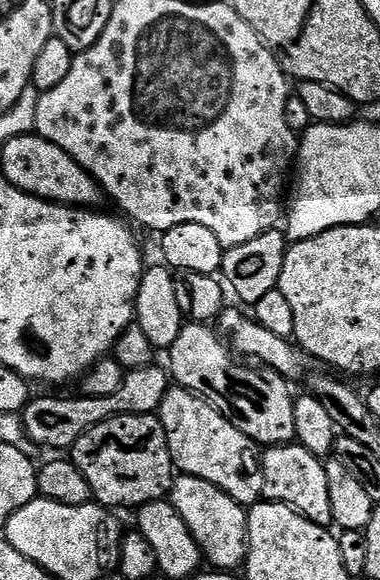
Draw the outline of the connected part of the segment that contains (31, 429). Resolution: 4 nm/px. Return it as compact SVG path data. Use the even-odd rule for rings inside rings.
M150 365L143 369L135 369L134 371L126 371L125 380L119 389L115 389L115 393L111 393L111 397L80 397L81 399L37 399L30 398L20 412L21 423L25 426L27 437L38 448L41 447L65 447L72 448L73 442L79 437L83 437L83 433L87 433L87 429L91 429L95 425L99 425L103 421L107 421L115 415L151 415L160 412L161 402L166 393L169 392L171 386L171 376L164 366Z

